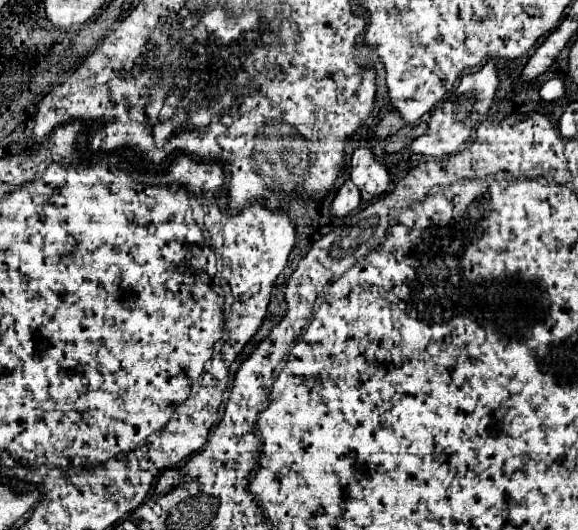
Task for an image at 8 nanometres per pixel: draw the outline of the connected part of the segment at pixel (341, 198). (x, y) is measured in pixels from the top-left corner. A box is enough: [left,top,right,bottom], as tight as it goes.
[330,181,360,217]

